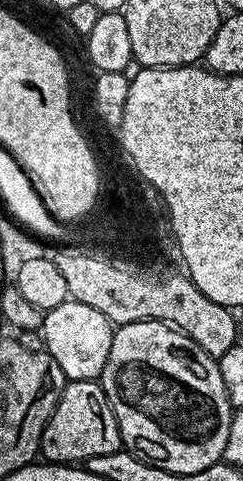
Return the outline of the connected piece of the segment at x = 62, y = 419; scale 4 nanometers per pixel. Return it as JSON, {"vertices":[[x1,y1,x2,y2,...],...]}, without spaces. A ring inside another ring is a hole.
{"vertices":[[92,379,66,382,59,405,55,405,55,413,51,413,43,429,40,458,49,465,81,465,91,457,103,457,103,453,115,453,122,447,117,418,100,382]]}

